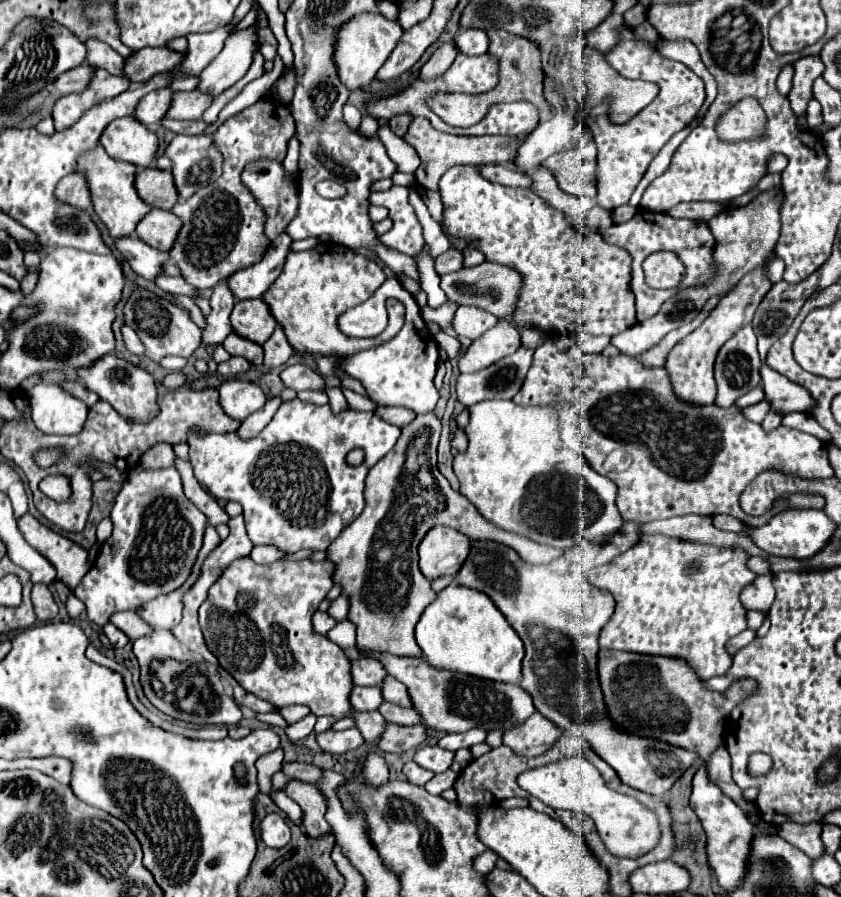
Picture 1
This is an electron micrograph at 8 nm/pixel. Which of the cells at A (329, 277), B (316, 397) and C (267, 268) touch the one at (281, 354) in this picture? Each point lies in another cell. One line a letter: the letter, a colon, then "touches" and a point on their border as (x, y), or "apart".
A: touches (287, 338)
B: apart
C: apart

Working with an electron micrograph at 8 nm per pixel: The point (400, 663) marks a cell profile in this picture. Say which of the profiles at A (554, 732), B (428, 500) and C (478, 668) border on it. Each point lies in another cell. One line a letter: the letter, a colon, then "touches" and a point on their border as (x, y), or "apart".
A: touches (520, 722)
B: touches (390, 652)
C: touches (467, 673)

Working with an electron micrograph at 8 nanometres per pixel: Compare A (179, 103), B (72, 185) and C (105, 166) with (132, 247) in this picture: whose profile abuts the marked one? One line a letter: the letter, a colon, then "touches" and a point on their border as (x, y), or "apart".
A: apart
B: apart
C: touches (124, 237)

